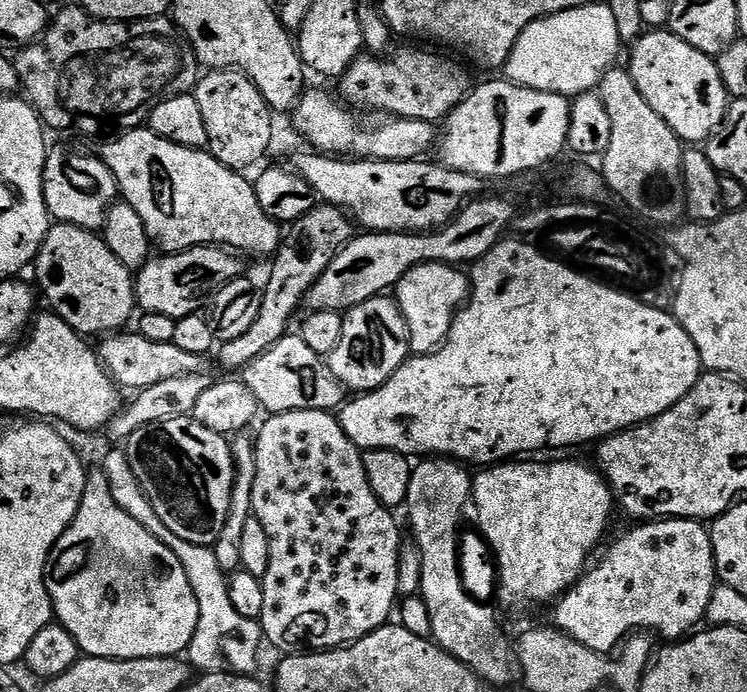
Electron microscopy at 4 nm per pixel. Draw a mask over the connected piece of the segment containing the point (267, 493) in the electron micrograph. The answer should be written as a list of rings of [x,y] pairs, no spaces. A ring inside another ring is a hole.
[[[294,410],[293,412],[277,412],[267,417],[268,421],[254,436],[257,473],[254,477],[253,502],[251,515],[262,522],[262,530],[266,530],[266,538],[270,542],[270,566],[262,577],[264,582],[265,602],[258,621],[262,636],[284,654],[303,654],[313,650],[331,650],[343,648],[369,636],[374,630],[384,627],[393,619],[394,609],[398,604],[398,558],[400,557],[400,528],[396,525],[393,509],[388,508],[370,490],[370,482],[366,478],[366,466],[361,449],[346,438],[346,430],[342,430],[339,419],[332,412],[322,410]]]

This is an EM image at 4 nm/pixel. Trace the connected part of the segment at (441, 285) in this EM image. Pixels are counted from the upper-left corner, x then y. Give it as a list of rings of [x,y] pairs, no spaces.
[[[419,264],[396,283],[394,299],[400,305],[412,335],[411,355],[431,356],[437,348],[444,345],[453,318],[470,296],[469,277],[460,272],[463,271],[451,264]]]

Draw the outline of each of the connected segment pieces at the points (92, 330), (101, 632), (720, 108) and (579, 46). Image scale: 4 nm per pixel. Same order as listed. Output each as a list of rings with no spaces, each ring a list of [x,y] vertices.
[[[53,223],[48,229],[46,238],[36,255],[34,269],[39,291],[48,299],[47,307],[65,320],[68,325],[81,336],[93,338],[99,332],[116,334],[129,327],[128,319],[132,311],[137,311],[136,285],[133,273],[114,254],[110,254],[110,246],[106,246],[103,235],[88,232],[85,228],[76,228],[73,224]]]
[[[94,470],[88,472],[88,485],[82,494],[82,502],[78,506],[78,514],[70,522],[70,526],[58,538],[58,542],[52,548],[52,553],[48,556],[48,568],[44,572],[44,581],[46,590],[52,599],[52,610],[55,619],[74,638],[74,642],[79,646],[84,656],[93,656],[94,658],[106,658],[107,660],[137,660],[138,658],[162,658],[163,656],[179,657],[187,653],[190,642],[196,633],[198,626],[198,598],[194,598],[194,590],[190,578],[186,578],[186,570],[182,570],[182,562],[178,562],[175,554],[168,549],[160,539],[150,530],[146,530],[110,494],[108,479],[103,470]]]
[[[648,30],[631,45],[632,57],[626,61],[626,67],[632,73],[634,86],[650,102],[650,110],[674,130],[681,142],[700,146],[718,130],[728,113],[730,97],[718,74],[715,59],[702,50],[694,50],[690,42],[682,42],[673,32],[667,30]]]
[[[600,2],[596,8],[596,32],[584,32],[580,16],[579,11],[559,12],[523,28],[518,42],[514,42],[510,58],[504,64],[503,75],[523,88],[569,98],[593,91],[608,69],[617,63],[616,55],[622,48],[622,41],[618,38],[618,26],[607,3]]]

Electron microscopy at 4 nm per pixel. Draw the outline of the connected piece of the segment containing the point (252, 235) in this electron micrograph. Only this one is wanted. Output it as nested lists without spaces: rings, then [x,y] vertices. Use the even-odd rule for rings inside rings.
[[[147,126],[134,128],[130,132],[121,132],[112,139],[116,140],[110,141],[104,149],[99,149],[98,155],[114,174],[123,203],[138,210],[138,218],[142,218],[148,235],[159,247],[160,244],[164,247],[161,249],[165,253],[185,252],[187,248],[201,246],[227,246],[241,253],[249,252],[252,256],[271,257],[280,247],[281,225],[271,220],[266,210],[262,210],[262,206],[258,206],[258,194],[253,181],[244,177],[247,175],[227,168],[207,150],[175,144],[154,134]]]

